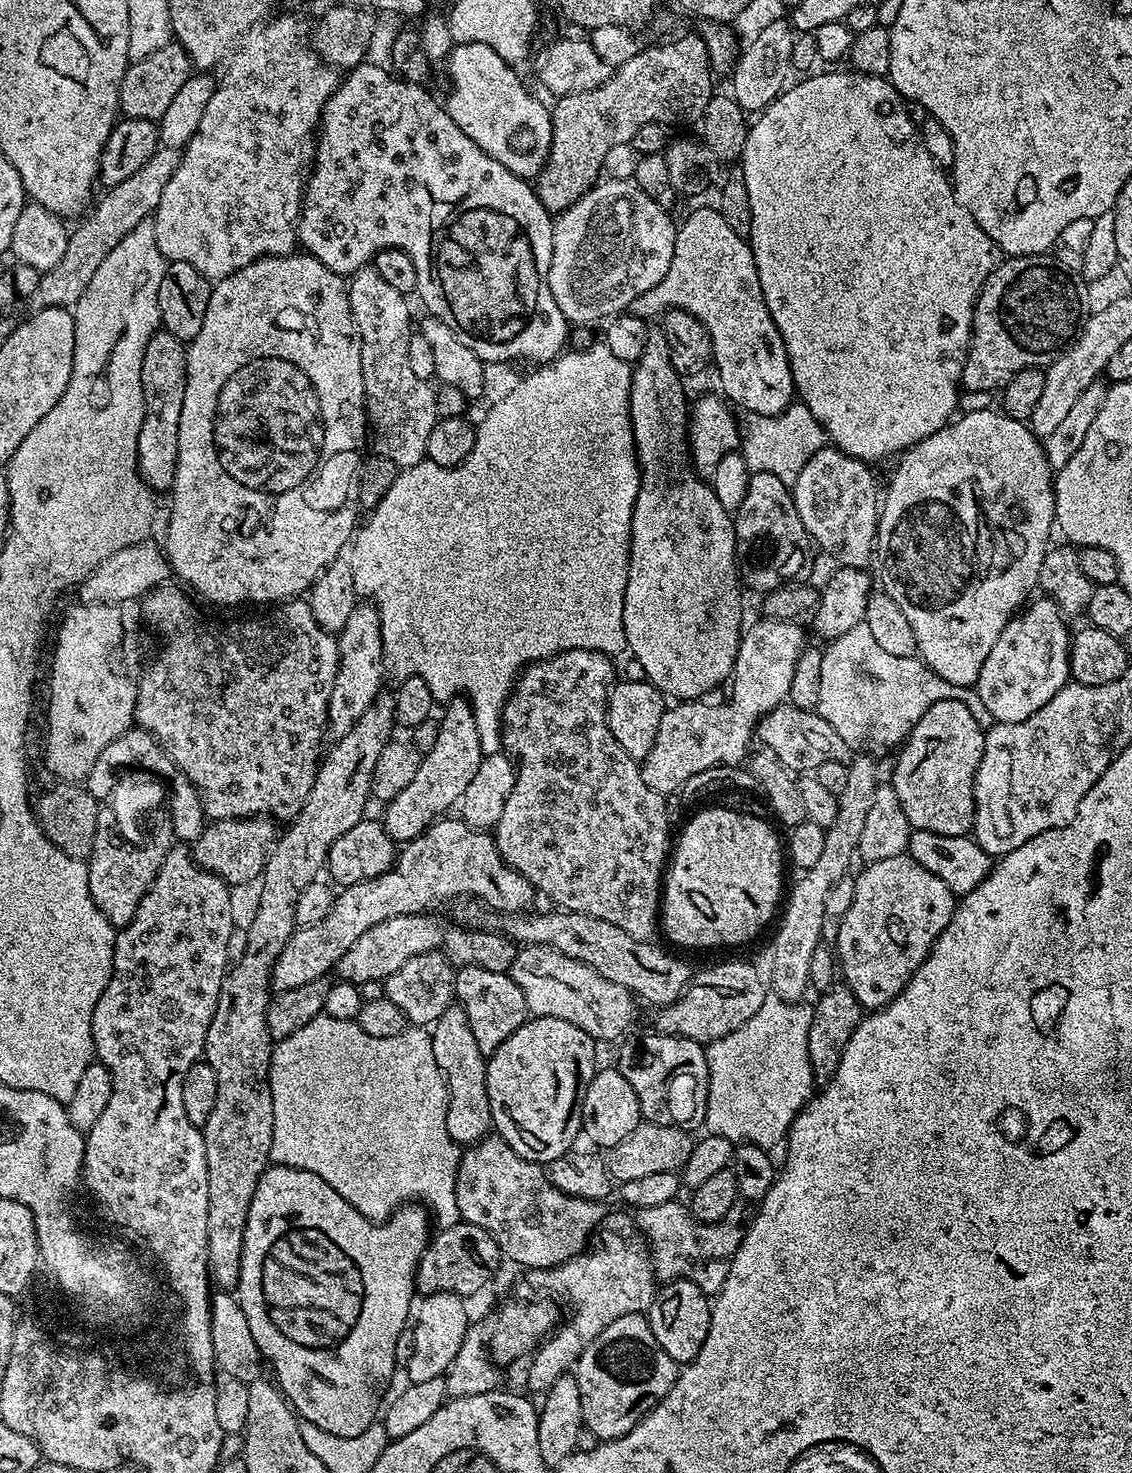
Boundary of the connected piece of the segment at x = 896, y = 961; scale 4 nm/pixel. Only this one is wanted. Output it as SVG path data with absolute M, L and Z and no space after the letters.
M907 854L882 858L882 862L868 864L865 869L861 876L855 877L854 902L850 902L850 910L846 910L846 918L842 918L838 926L834 956L848 989L860 1003L861 1009L875 1010L885 1008L908 985L918 966L922 966L930 954L942 930L946 930L958 900L950 886L938 878L938 874L930 874L926 866L918 866L918 862Z

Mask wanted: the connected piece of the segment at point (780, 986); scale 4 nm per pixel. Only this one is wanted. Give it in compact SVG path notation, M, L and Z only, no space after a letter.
M858 754L853 757L851 764L848 765L847 780L845 789L842 790L842 794L838 797L838 812L836 812L836 818L825 831L825 840L823 852L819 857L817 863L810 870L805 871L800 877L802 877L787 893L786 903L782 908L782 915L779 917L780 929L776 932L776 941L772 944L772 980L770 976L770 988L775 995L781 996L784 1000L790 1000L793 1002L801 1001L804 996L805 990L809 989L810 982L810 962L813 961L814 950L822 943L822 921L823 911L826 910L826 899L830 890L833 889L838 881L846 875L849 875L851 871L850 866L852 860L855 861L858 849L860 847L861 836L863 831L863 823L866 822L867 812L869 812L871 803L874 802L874 791L880 785L880 781L877 778L877 761L871 755Z

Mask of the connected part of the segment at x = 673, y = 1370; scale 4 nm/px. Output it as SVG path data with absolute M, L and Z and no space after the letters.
M635 1312L622 1318L614 1318L590 1346L580 1355L574 1365L574 1375L578 1382L578 1394L582 1394L582 1418L584 1427L596 1435L597 1441L617 1440L625 1436L641 1420L659 1400L674 1386L678 1375L678 1365L662 1346L658 1346L658 1338L654 1338L654 1330L650 1330L647 1315Z

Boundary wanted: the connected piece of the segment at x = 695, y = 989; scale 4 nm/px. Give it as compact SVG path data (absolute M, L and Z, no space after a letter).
M732 960L729 964L716 964L705 972L693 975L684 993L672 1004L665 1004L656 1016L657 1033L665 1036L681 1036L705 1046L713 1044L718 1038L726 1038L742 1022L758 1014L766 995L766 980L756 973L752 964Z

